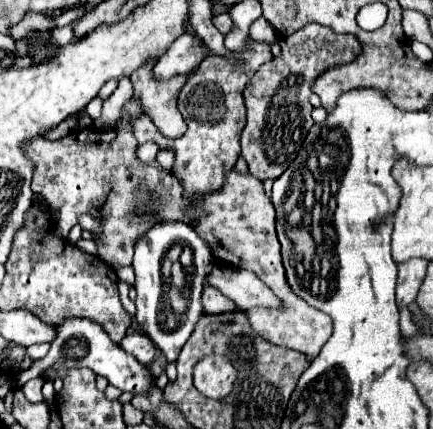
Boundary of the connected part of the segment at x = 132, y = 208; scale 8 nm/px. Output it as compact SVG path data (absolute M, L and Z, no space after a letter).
M133 96L121 108L121 116L119 116L115 128L111 128L111 130L97 132L97 128L91 126L91 128L77 130L77 132L73 132L65 138L59 138L59 140L37 138L29 144L29 158L35 162L35 174L33 174L31 188L35 194L45 198L51 208L59 210L59 222L57 222L55 232L59 236L67 238L67 230L77 224L77 218L81 214L91 214L101 224L99 234L93 232L93 240L97 244L97 254L113 270L119 270L121 266L131 266L133 248L135 248L137 240L143 238L143 234L149 228L153 228L155 224L161 224L161 222L185 222L185 224L189 224L199 234L199 238L209 246L215 262L223 262L227 266L251 270L273 290L273 294L277 298L283 300L283 304L285 304L283 310L263 310L263 308L249 310L247 312L249 322L255 326L275 326L275 332L279 332L281 338L285 338L285 346L305 354L307 360L311 362L321 352L323 344L329 340L329 336L333 332L333 322L327 314L315 310L313 306L307 306L307 302L303 302L301 298L295 298L295 294L291 294L291 288L287 286L287 278L285 278L285 268L281 264L281 254L279 254L281 246L279 246L279 240L275 234L275 208L263 190L263 182L259 182L251 174L239 174L233 168L225 174L225 182L219 190L209 192L209 194L201 194L199 198L197 196L185 198L181 180L173 172L163 170L157 162L145 164L145 162L137 160L135 150L137 150L139 142L133 136L131 120L141 116L141 114L143 114L141 102Z

